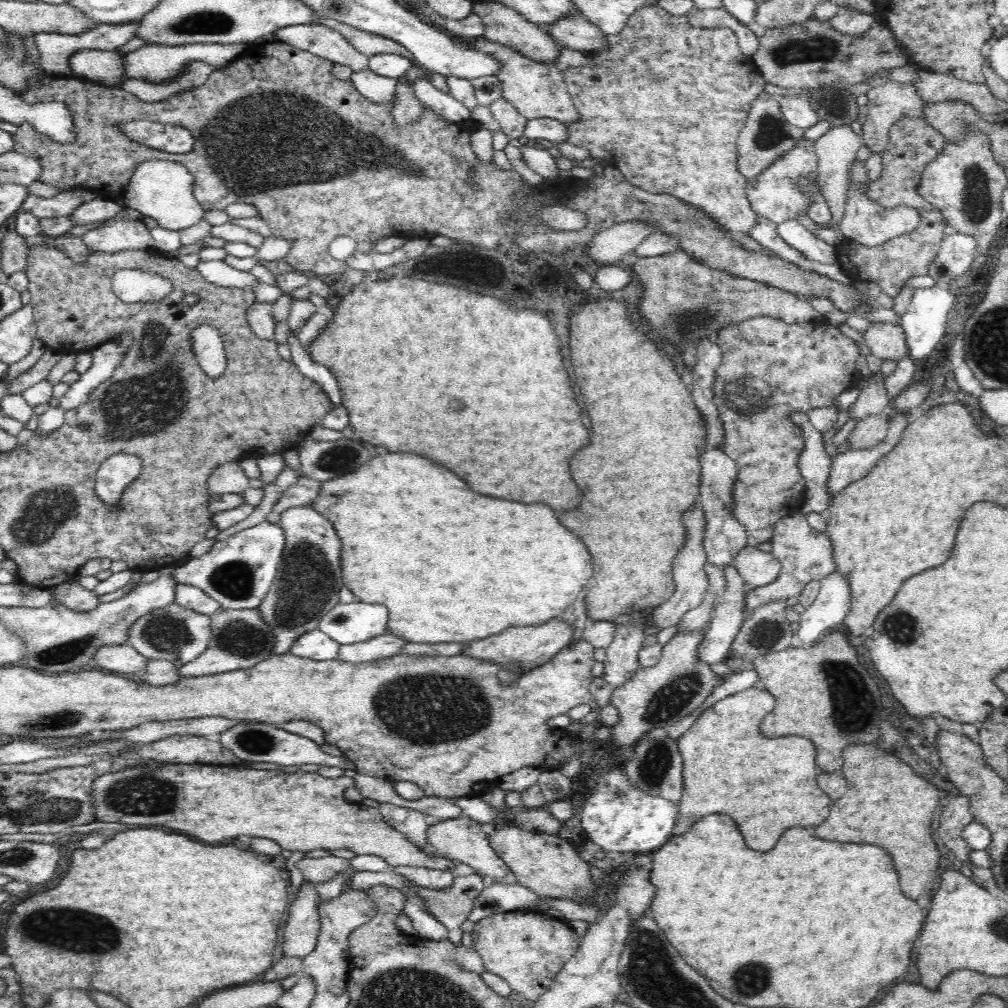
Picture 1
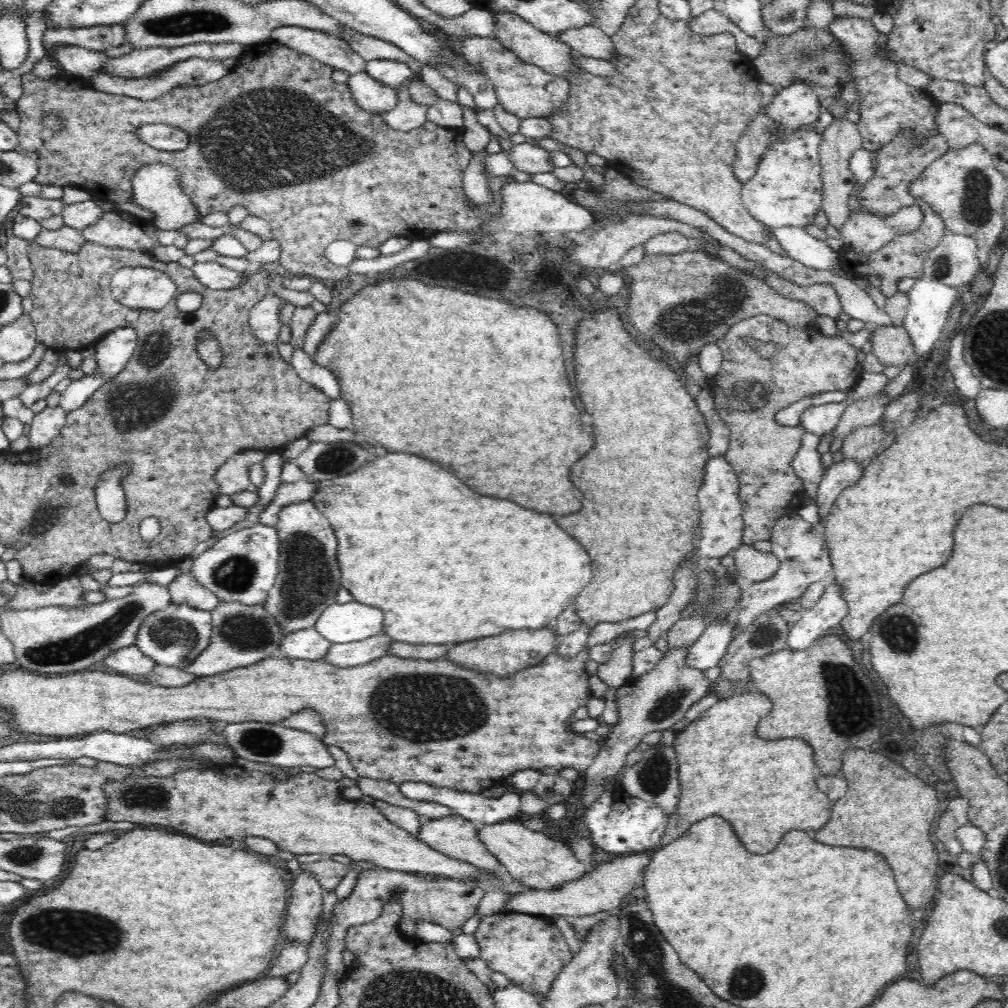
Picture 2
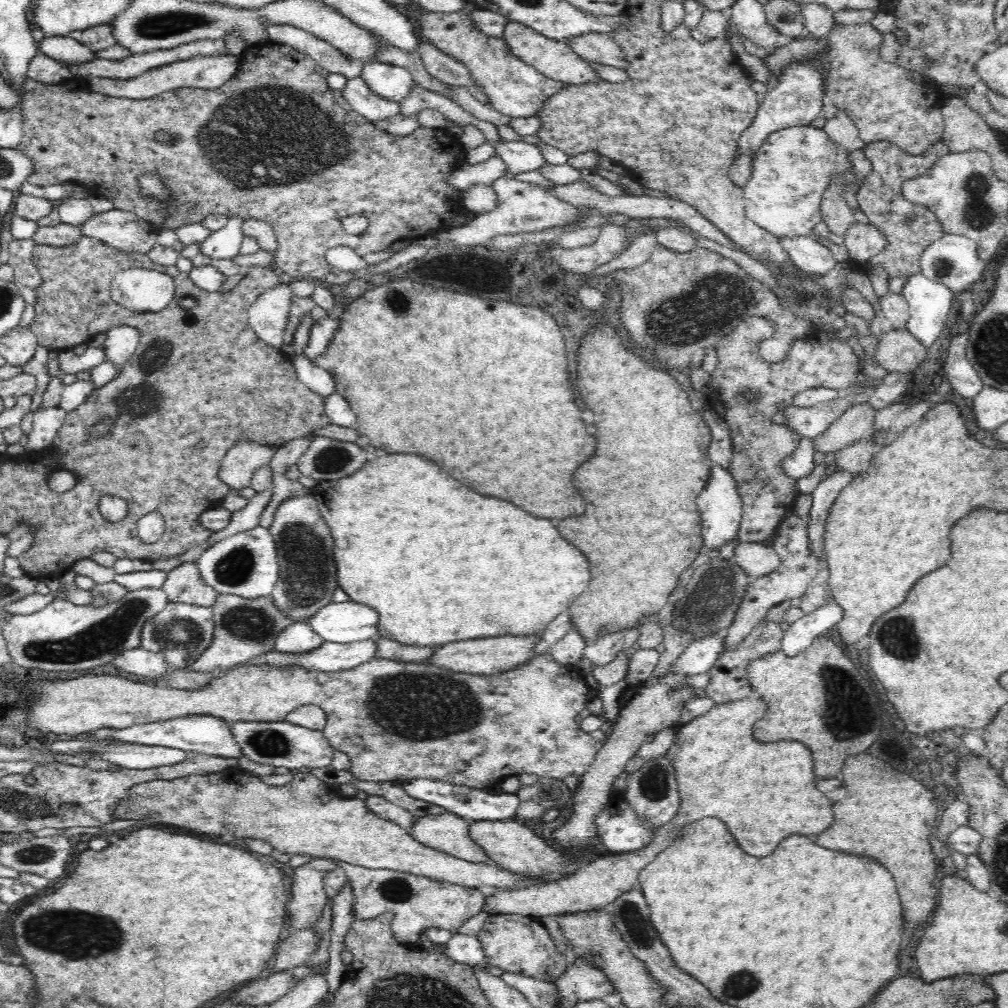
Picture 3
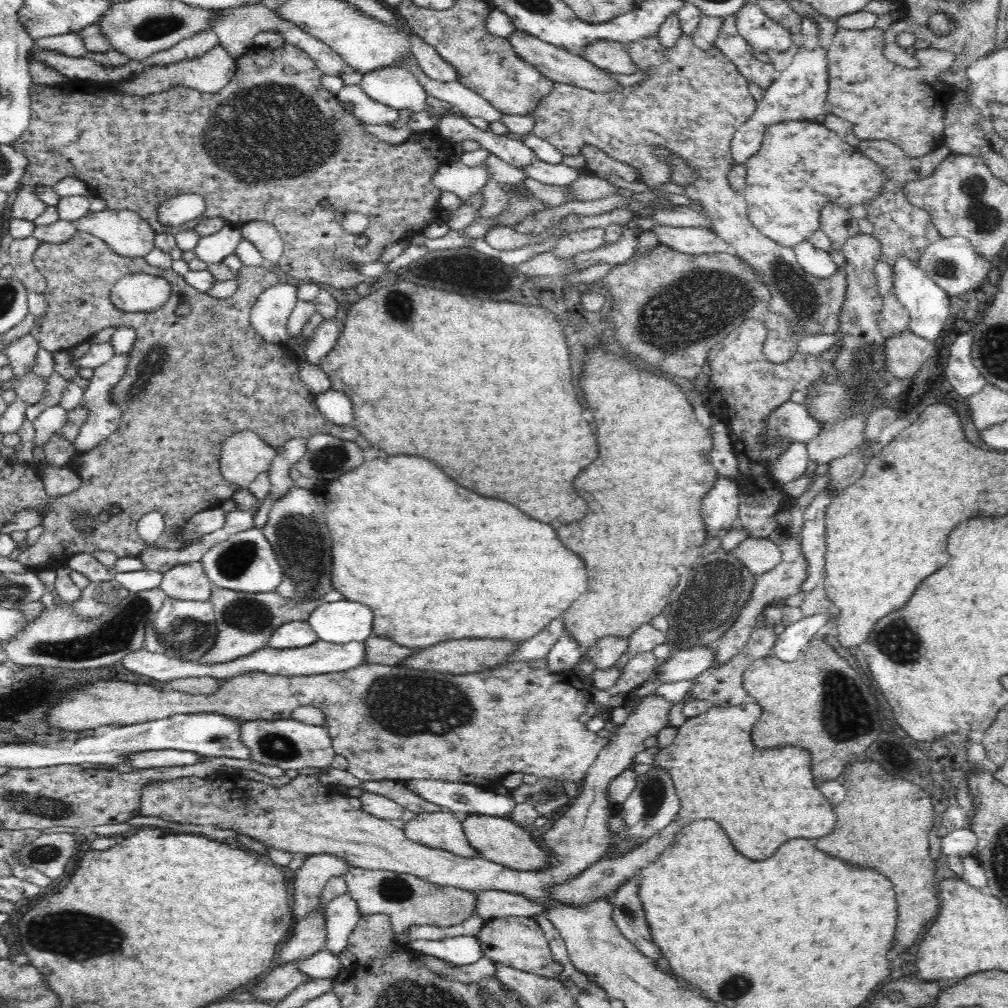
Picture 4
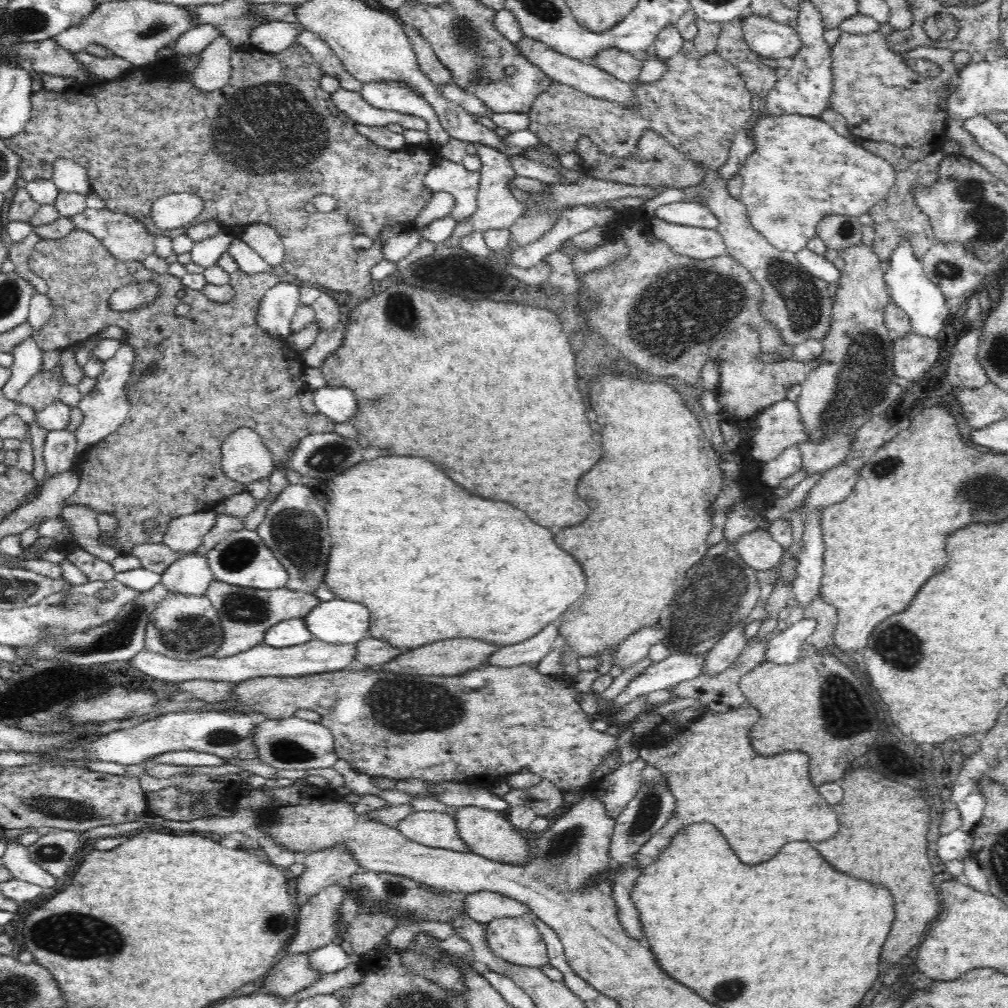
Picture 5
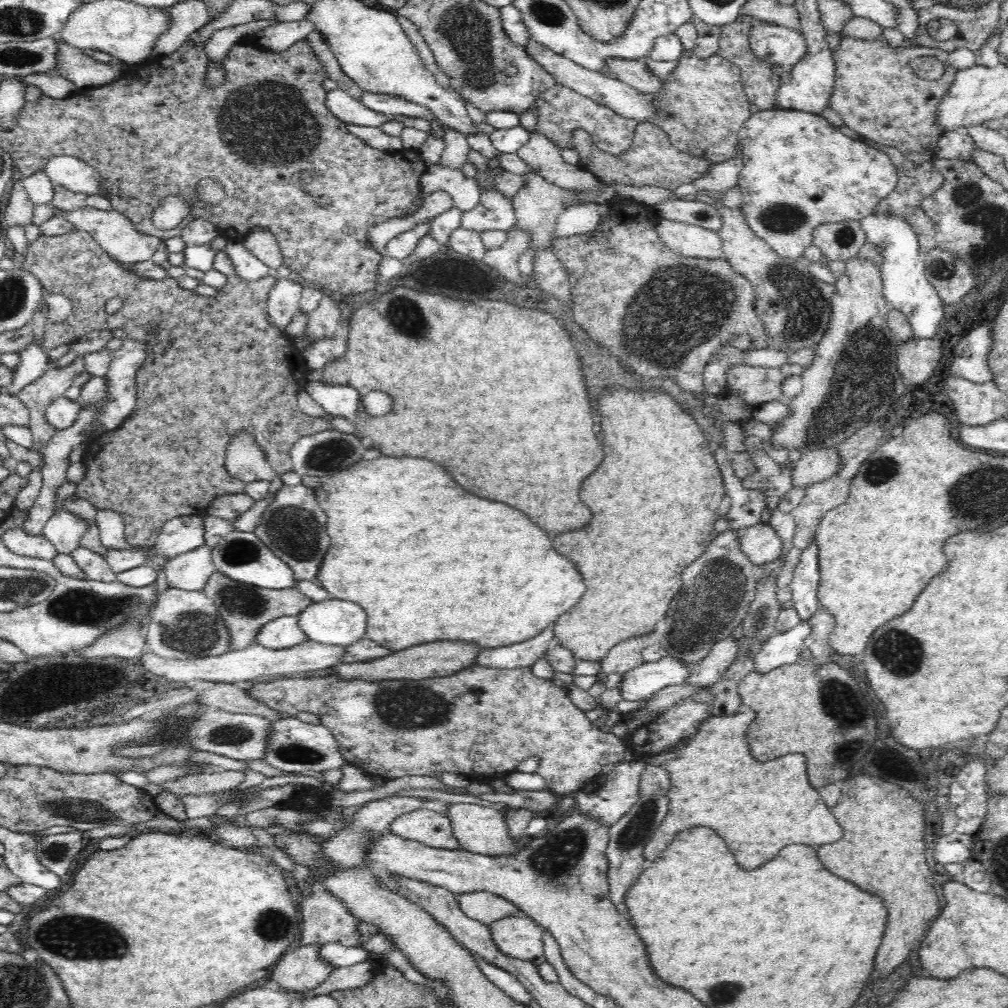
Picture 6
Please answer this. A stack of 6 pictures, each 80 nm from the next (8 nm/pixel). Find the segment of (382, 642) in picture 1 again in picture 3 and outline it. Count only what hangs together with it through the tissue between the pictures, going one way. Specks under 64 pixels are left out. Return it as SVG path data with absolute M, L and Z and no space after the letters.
M374 638L363 640L356 643L340 644L324 641L320 647L311 650L310 652L303 652L300 654L290 654L280 651L268 651L264 655L256 656L255 659L248 660L247 663L240 663L234 667L230 667L224 670L216 670L210 672L211 678L224 676L226 672L232 672L236 668L242 666L252 666L258 664L267 664L272 668L290 668L290 666L297 666L297 668L303 668L304 670L317 670L318 672L340 672L343 670L350 670L355 666L367 663L376 656L377 644Z

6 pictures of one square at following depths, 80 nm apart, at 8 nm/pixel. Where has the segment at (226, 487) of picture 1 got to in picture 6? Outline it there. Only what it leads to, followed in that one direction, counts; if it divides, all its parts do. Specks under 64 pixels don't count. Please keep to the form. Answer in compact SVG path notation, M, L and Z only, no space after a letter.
M242 432L232 444L228 444L225 468L232 477L245 483L259 480L272 482L277 476L255 438L246 432Z

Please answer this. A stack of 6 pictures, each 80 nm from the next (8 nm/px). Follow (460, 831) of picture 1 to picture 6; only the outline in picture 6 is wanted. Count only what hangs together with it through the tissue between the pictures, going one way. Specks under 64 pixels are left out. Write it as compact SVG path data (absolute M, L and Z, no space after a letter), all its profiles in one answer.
M417 810L398 816L391 822L389 831L406 840L431 848L454 850L460 848L458 840L452 833L451 821L448 816L424 810Z

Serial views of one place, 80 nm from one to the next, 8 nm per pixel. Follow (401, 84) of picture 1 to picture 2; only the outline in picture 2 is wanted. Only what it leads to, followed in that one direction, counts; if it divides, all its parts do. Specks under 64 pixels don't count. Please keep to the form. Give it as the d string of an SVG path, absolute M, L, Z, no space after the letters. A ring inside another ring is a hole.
M342 26L344 38L348 44L355 50L366 62L370 60L393 60L394 62L402 62L407 64L412 70L414 77L422 76L422 62L404 52L391 42L366 36L348 26ZM408 78L400 90L395 95L397 97L397 104L394 110L382 113L382 121L388 127L394 130L401 130L402 132L410 132L414 128L423 126L427 118L428 105L418 105L410 99L410 92L408 86L413 78Z

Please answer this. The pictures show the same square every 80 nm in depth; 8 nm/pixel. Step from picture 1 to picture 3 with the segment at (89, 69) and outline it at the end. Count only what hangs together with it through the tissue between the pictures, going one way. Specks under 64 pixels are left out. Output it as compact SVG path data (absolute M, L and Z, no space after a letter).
M70 35L44 37L39 42L39 52L56 59L66 68L96 59L92 50Z

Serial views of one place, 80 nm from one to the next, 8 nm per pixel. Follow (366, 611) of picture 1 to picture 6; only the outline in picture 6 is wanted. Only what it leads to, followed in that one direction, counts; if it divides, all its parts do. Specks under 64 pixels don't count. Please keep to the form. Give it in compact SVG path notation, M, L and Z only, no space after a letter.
M330 598L304 608L297 623L314 642L347 647L366 638L367 612L350 600Z

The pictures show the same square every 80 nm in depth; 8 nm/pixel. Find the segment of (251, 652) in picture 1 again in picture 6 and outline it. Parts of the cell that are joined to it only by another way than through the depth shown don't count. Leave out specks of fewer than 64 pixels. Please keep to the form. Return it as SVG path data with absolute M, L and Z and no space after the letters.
M218 569L209 576L202 591L213 600L218 612L222 615L222 619L224 619L224 624L230 631L230 637L232 637L230 651L242 650L250 644L254 644L257 632L267 622L276 620L281 616L298 616L304 608L314 604L295 586L280 590L260 588L259 586L232 580Z

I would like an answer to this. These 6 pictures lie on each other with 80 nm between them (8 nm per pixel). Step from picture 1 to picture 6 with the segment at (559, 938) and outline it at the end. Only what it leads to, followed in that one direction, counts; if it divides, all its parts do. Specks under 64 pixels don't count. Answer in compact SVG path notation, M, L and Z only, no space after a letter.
M507 916L489 927L494 943L505 955L528 960L536 966L546 961L542 928L531 916Z

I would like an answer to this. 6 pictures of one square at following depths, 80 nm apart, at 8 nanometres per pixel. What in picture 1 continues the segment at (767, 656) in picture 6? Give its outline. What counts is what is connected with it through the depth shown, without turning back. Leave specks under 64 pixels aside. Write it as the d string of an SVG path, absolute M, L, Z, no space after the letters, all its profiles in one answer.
M834 570L820 580L816 600L801 614L795 633L796 645L807 646L820 640L826 633L843 626L851 609L851 588L847 578Z

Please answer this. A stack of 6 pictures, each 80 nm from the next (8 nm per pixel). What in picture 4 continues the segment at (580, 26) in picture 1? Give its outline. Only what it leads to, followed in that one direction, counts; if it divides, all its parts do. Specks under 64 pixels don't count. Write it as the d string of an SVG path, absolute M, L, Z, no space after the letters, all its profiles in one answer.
M598 40L586 46L582 57L611 74L632 74L637 71L627 45L613 40Z

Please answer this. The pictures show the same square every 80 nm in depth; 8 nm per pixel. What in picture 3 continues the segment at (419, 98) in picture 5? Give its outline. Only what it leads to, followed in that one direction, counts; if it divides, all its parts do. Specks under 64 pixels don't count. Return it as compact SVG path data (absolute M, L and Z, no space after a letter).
M383 62L364 65L361 77L374 94L394 102L402 102L415 81L407 68Z

